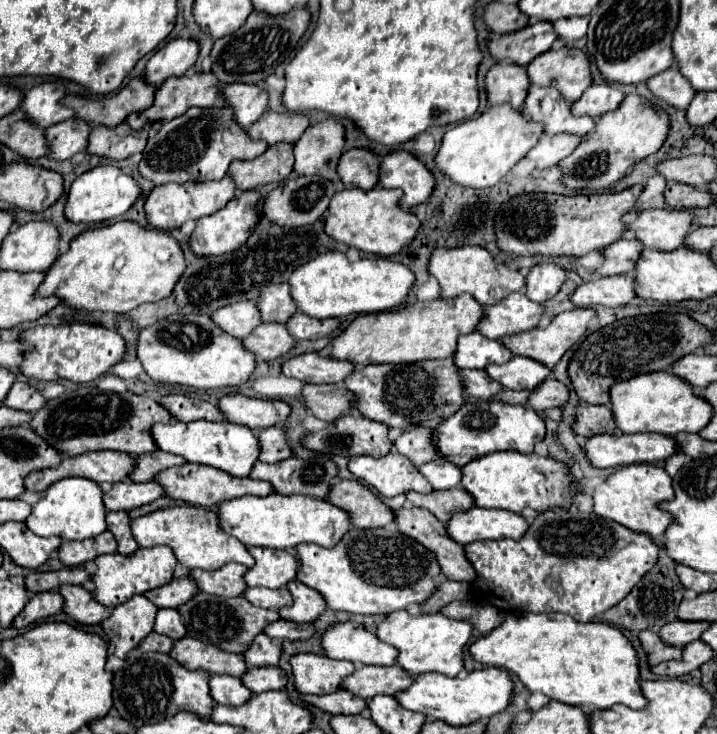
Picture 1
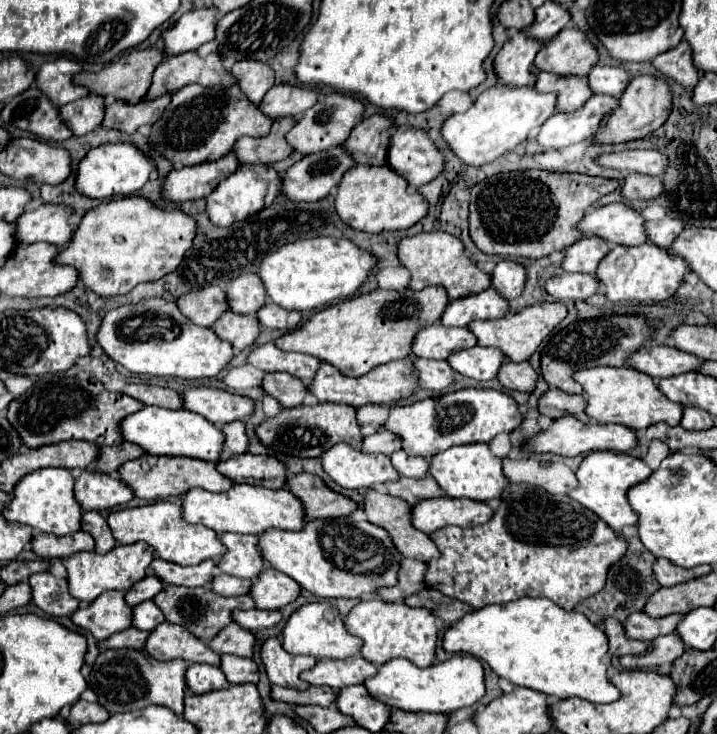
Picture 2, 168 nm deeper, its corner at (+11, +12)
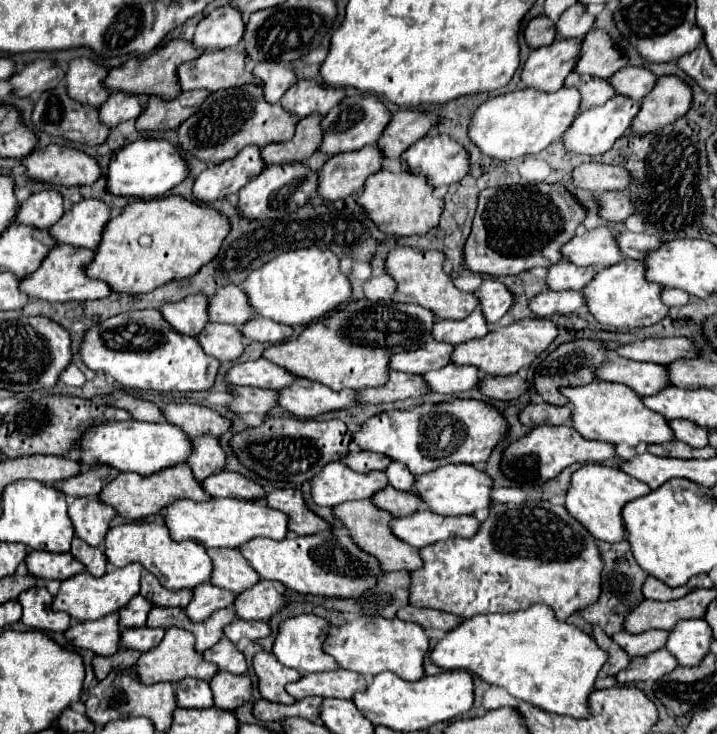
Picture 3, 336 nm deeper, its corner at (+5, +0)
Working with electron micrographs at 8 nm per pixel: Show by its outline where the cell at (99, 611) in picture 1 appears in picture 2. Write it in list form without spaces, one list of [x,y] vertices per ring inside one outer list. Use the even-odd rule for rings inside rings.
[[[39,572],[29,578],[31,602],[49,616],[69,616],[79,608],[79,602],[69,596],[65,578],[55,578],[49,572]]]

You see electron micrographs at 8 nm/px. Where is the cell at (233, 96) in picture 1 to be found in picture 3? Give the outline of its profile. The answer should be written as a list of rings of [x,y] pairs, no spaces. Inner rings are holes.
[[[263,62],[253,68],[253,76],[257,76],[263,82],[263,96],[269,104],[277,104],[285,90],[297,82],[289,64]]]

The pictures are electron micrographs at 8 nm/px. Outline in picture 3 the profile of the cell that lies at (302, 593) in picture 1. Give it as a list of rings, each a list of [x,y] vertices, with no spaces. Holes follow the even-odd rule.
[[[259,580],[253,588],[237,594],[235,612],[241,620],[271,620],[287,606],[287,590],[273,580]]]

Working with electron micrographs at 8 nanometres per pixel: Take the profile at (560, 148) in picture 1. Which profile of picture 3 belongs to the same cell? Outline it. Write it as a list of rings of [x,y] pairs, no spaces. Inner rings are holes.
[[[613,96],[603,106],[579,112],[575,122],[571,124],[571,130],[567,130],[563,134],[563,146],[567,152],[573,152],[573,154],[587,154],[587,156],[603,154],[613,146],[613,142],[619,136],[623,136],[627,132],[627,128],[631,126],[631,120],[635,118],[637,112],[639,112],[639,102],[625,98],[625,96]]]

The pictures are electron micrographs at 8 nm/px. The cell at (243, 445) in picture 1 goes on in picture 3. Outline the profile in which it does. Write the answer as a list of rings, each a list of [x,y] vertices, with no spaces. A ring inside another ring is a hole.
[[[109,422],[93,426],[79,442],[79,460],[83,464],[109,464],[121,472],[153,474],[167,466],[175,466],[187,460],[193,450],[191,438],[171,422]]]

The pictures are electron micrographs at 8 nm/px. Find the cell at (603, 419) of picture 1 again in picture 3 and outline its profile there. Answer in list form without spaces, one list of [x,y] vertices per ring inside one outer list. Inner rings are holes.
[[[547,402],[529,404],[519,414],[523,426],[545,426],[545,424],[569,424],[571,422],[571,408],[569,406],[553,406]]]

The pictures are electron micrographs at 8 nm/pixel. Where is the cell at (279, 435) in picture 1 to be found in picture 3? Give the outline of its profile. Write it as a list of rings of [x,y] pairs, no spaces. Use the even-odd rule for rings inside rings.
[[[199,436],[193,440],[193,452],[187,458],[193,476],[203,482],[207,476],[221,472],[227,464],[227,454],[217,436]]]

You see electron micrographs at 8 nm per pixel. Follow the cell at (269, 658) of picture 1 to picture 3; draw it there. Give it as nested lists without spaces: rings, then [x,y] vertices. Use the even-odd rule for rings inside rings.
[[[227,638],[219,640],[213,648],[203,652],[203,658],[207,662],[215,662],[219,666],[219,670],[227,670],[231,674],[245,674],[247,672],[245,654],[239,652],[237,646],[231,644],[231,640],[227,640]]]

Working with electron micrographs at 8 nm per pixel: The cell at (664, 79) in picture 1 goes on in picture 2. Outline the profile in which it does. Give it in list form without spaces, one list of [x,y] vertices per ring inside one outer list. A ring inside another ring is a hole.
[[[681,40],[679,46],[659,54],[653,60],[653,64],[659,72],[663,72],[665,76],[677,80],[685,88],[695,88],[695,84],[699,82],[699,70],[693,64],[691,46],[685,40]]]

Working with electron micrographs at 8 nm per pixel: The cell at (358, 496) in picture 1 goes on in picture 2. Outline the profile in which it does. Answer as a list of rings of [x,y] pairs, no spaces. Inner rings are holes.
[[[289,474],[287,488],[297,496],[307,512],[307,518],[337,518],[351,514],[357,504],[323,486],[321,478],[313,474]]]

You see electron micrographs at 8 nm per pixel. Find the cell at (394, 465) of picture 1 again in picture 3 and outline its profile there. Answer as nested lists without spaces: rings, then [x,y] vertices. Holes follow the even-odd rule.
[[[341,460],[329,462],[313,480],[311,480],[311,494],[315,504],[335,508],[335,504],[347,500],[363,500],[375,496],[375,492],[387,486],[385,472],[369,472],[357,474]]]

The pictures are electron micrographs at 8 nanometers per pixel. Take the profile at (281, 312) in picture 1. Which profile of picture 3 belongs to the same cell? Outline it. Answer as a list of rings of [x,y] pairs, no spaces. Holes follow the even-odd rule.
[[[229,284],[219,288],[209,300],[209,318],[211,322],[223,322],[241,328],[247,320],[255,318],[255,312],[251,312],[251,304],[247,304],[243,288]]]

